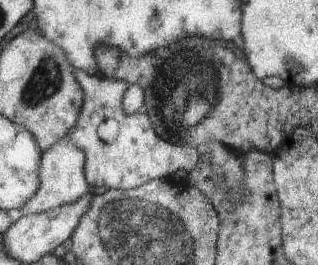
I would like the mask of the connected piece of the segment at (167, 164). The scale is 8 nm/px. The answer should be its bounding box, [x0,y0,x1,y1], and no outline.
[69,68,201,190]

